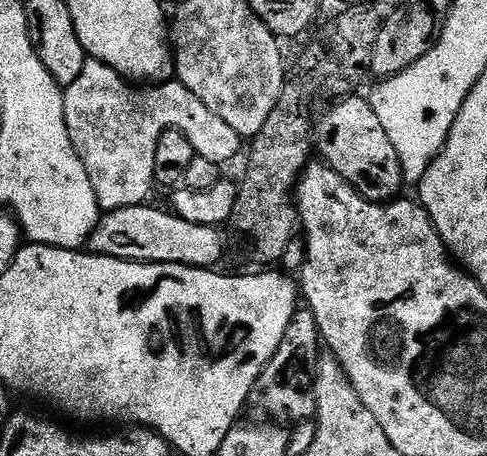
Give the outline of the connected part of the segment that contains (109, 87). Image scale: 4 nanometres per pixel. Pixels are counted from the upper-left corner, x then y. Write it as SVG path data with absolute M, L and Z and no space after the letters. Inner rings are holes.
M93 60L84 64L84 72L80 72L80 80L76 80L64 90L64 120L68 124L68 132L84 168L88 172L88 180L92 180L92 192L96 192L96 200L103 211L119 210L129 206L141 206L147 201L150 189L155 189L154 165L156 164L156 144L160 144L160 136L166 130L179 130L192 140L197 157L212 160L219 164L226 163L243 153L244 139L238 135L236 128L220 120L216 112L200 104L188 88L177 80L161 84L131 84L112 68Z

